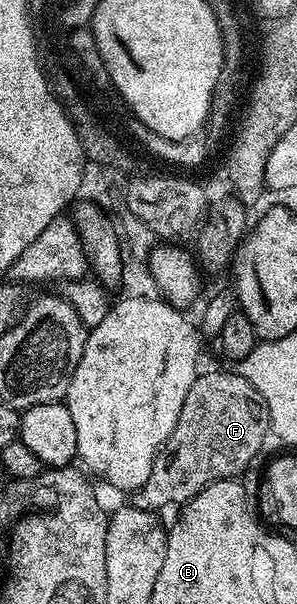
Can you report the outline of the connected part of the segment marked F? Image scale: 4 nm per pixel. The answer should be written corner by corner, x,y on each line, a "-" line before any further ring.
214,371
197,374
190,385
181,414
171,432
170,439
155,457
150,476
140,489
130,497
130,503
138,510
161,511
168,505
181,506
196,497
210,483
239,478
261,451
266,435
269,436
271,421
262,395
238,371

